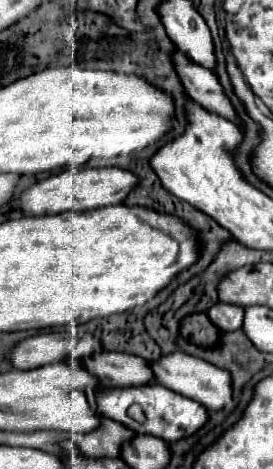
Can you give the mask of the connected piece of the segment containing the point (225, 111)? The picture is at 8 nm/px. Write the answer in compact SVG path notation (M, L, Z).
M180 51L174 55L174 63L176 63L176 71L178 71L182 85L190 99L194 99L206 111L210 111L218 117L224 117L230 123L236 123L238 127L242 127L242 121L240 121L234 105L226 97L226 93L214 73L206 71L204 67L198 67L190 59L186 59Z

